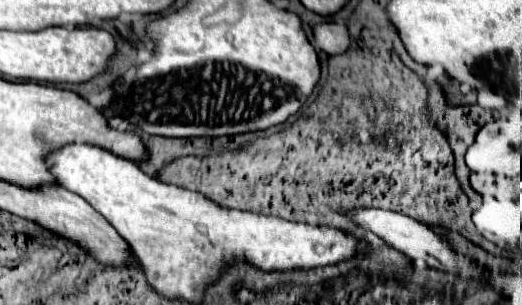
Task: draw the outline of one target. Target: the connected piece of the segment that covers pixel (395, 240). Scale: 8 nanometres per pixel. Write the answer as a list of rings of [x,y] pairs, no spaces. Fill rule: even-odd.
[[[352,208],[352,210],[342,210],[342,212],[348,220],[366,228],[370,234],[384,240],[390,248],[406,254],[412,260],[424,260],[432,268],[442,268],[442,270],[454,272],[454,274],[464,274],[464,276],[478,276],[480,274],[480,270],[474,262],[458,256],[438,234],[434,234],[430,228],[426,228],[424,224],[420,224],[418,220],[414,220],[410,216],[390,212],[390,210],[374,210],[374,208]]]

